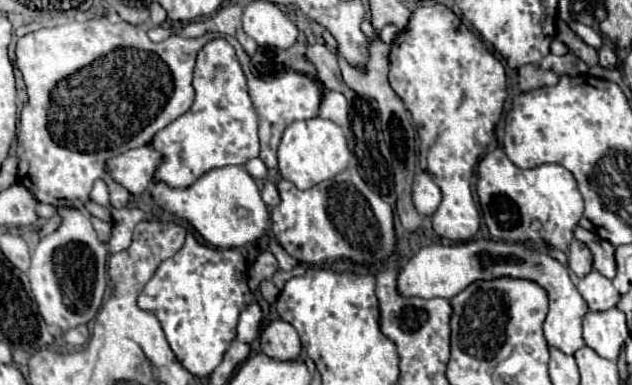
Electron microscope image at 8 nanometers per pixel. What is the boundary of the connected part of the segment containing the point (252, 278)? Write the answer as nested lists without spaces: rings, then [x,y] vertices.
[[[269,250],[261,252],[261,254],[257,256],[257,260],[255,260],[255,264],[253,264],[251,270],[249,270],[249,288],[251,288],[253,292],[257,292],[259,282],[261,282],[261,280],[269,280],[277,270],[279,270],[277,258],[275,258]]]

